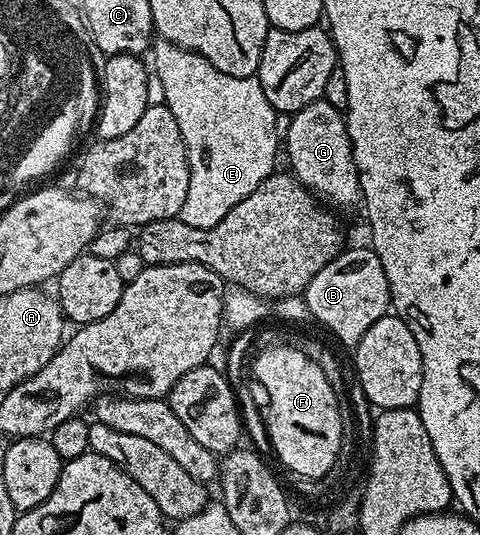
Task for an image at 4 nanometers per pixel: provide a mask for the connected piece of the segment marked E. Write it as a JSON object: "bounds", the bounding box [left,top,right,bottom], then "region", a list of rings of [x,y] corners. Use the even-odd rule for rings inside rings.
{"bounds":[152,39,279,229],"region":[[[162,39],[152,46],[152,53],[152,72],[163,83],[166,96],[164,105],[169,108],[171,115],[175,115],[175,123],[179,123],[185,154],[189,160],[189,186],[187,199],[183,199],[180,219],[184,225],[196,229],[213,229],[219,219],[223,219],[223,215],[231,211],[231,207],[247,199],[247,195],[251,195],[251,191],[255,191],[255,187],[259,187],[263,179],[275,172],[276,165],[273,164],[277,161],[277,153],[279,157],[279,114],[271,107],[271,103],[267,103],[267,95],[263,95],[263,87],[256,76],[227,75],[190,49],[172,45],[170,41]]]}

